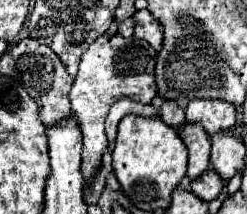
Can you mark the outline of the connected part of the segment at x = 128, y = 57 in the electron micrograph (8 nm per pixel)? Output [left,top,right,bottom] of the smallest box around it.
[69,35,155,185]

